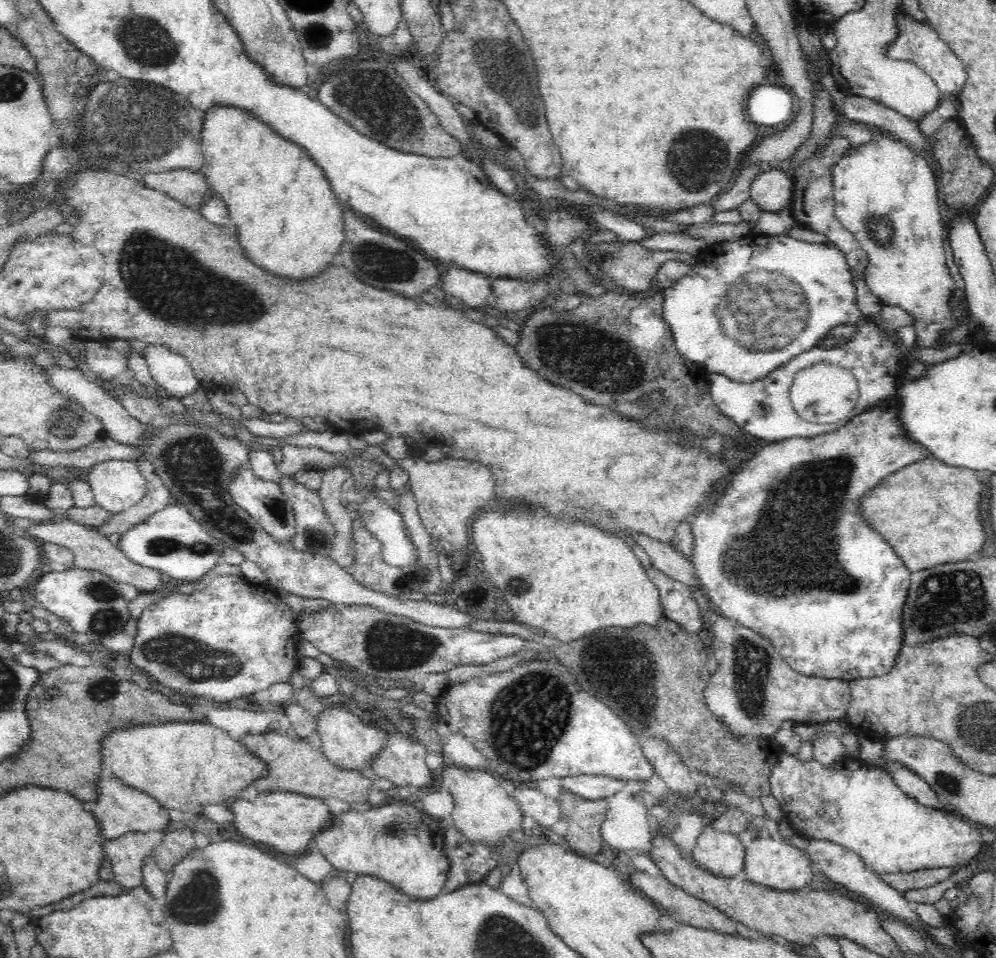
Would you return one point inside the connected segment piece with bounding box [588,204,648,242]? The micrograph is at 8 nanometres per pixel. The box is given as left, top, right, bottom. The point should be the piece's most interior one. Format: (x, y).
(627, 229)

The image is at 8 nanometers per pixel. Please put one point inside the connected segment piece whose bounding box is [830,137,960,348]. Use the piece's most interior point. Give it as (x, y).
(885, 194)

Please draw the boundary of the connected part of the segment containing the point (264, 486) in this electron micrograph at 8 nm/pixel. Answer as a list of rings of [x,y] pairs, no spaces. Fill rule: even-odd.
[[[248,466],[238,468],[236,475],[234,481],[228,486],[228,491],[236,504],[256,519],[275,540],[283,542],[292,540],[296,534],[295,512],[292,501],[283,493],[280,485],[256,477],[254,471]]]

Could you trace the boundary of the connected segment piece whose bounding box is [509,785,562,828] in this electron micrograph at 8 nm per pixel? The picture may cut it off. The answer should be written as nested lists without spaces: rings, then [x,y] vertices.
[[[534,785],[522,788],[509,788],[511,796],[519,804],[524,815],[532,816],[538,825],[551,828],[561,818],[558,800],[544,795]]]

